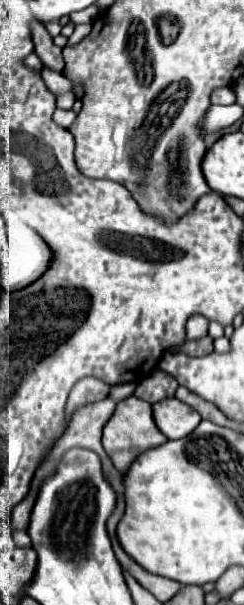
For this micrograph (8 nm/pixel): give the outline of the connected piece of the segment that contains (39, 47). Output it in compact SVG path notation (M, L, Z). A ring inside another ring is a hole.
M32 21L32 39L34 39L34 53L40 57L44 67L60 73L64 69L62 49L52 43L52 37L44 29L44 25L38 21Z

